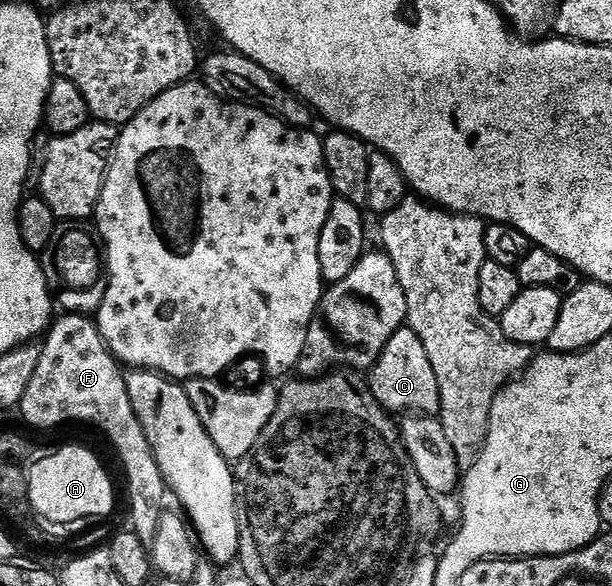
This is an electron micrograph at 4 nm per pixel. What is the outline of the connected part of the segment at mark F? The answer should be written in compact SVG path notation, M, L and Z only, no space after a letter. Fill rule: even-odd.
M64 314L61 317L43 337L38 366L34 369L34 378L30 378L30 387L26 394L22 394L18 415L32 428L56 428L67 420L85 420L101 428L124 463L124 476L128 479L128 508L132 511L131 531L145 546L151 545L162 528L160 519L164 516L166 485L154 458L154 450L134 414L134 406L130 406L125 373L106 346L91 315Z

